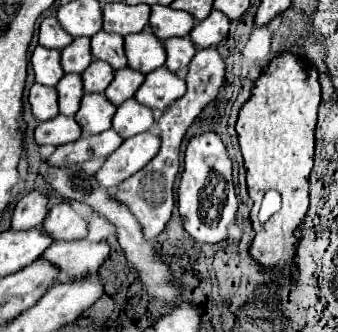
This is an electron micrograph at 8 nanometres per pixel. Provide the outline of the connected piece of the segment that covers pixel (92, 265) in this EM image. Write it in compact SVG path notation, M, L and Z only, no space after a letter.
M58 240L46 252L44 258L52 258L64 274L60 274L60 282L68 278L82 278L84 274L96 274L106 256L110 254L108 242L90 242L82 240Z

